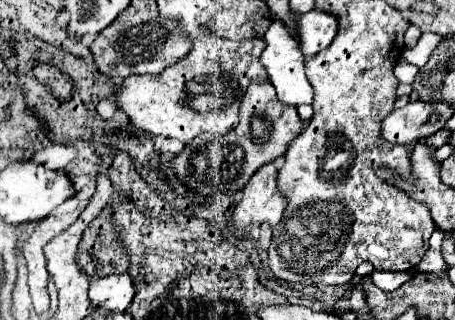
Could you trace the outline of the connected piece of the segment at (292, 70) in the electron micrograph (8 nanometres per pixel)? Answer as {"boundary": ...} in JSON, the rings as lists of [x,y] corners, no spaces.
{"boundary":[[[271,19],[271,25],[265,33],[265,51],[261,53],[261,65],[265,67],[265,71],[269,73],[269,79],[273,83],[273,87],[277,89],[277,97],[283,105],[303,105],[303,103],[311,103],[313,101],[313,87],[309,85],[305,71],[303,71],[303,63],[305,57],[299,51],[297,41],[291,37],[289,29],[283,25],[283,21],[279,19]]]}

